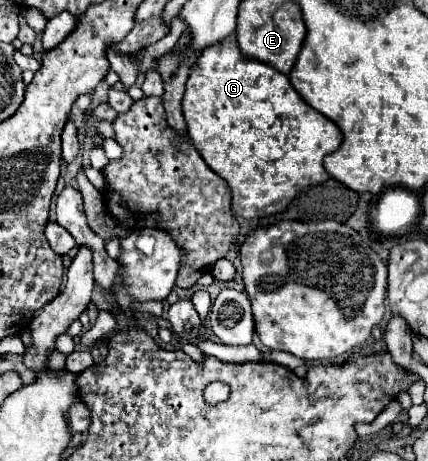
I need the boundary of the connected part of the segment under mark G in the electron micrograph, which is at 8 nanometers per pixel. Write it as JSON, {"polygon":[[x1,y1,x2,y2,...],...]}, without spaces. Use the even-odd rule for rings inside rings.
{"polygon":[[235,33,223,43,207,47,191,67,183,95,183,115,195,149,203,161,221,179,227,181,233,193,233,213,243,219,281,213,289,207,301,189,325,183,329,179,329,173,323,167,323,159,329,153,337,151,343,139,341,129,337,129,331,119,319,111,313,111,313,107,309,107,297,95,287,75,261,61,247,59,237,47]]}

